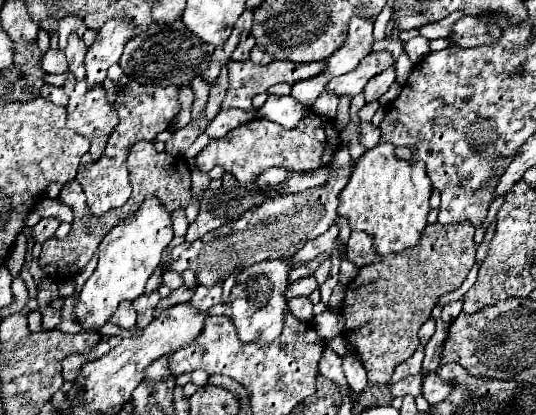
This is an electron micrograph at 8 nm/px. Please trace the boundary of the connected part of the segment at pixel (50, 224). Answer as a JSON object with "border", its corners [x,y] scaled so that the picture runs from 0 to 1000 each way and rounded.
{"border":[[[82,523],[67,547],[60,547],[60,571],[71,586],[82,586],[86,576],[93,576],[101,566],[101,557],[108,552],[108,542],[112,542],[112,528],[104,528],[104,523]]]}

